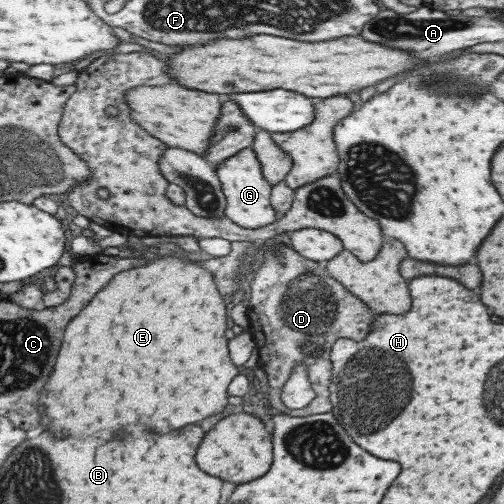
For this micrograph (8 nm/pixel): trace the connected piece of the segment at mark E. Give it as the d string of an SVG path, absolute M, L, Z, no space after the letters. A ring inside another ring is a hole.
M175 252L170 256L158 258L150 261L147 266L141 268L133 268L125 272L121 272L113 278L111 282L100 293L97 293L93 300L79 313L76 318L68 325L65 342L63 348L60 349L59 360L57 366L49 378L49 382L45 384L45 394L41 394L43 404L43 418L47 414L47 418L51 418L51 426L49 432L69 432L73 436L91 436L103 430L125 430L131 424L147 424L153 432L173 432L179 430L187 424L197 424L203 422L205 418L211 418L219 412L223 412L229 404L228 389L233 383L236 376L239 376L239 367L231 360L229 356L229 338L227 334L227 297L221 294L220 287L217 286L215 276L211 270L207 270L201 262L193 262L183 256L183 252Z

